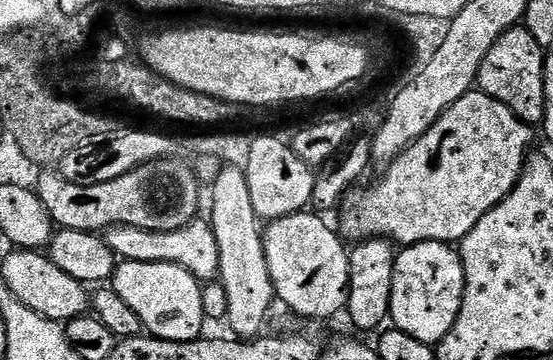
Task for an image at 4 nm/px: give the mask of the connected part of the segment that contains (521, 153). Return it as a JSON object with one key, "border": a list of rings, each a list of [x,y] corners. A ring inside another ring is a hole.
{"border":[[[477,88],[471,90],[456,100],[452,108],[445,110],[420,140],[413,142],[395,162],[385,167],[379,182],[372,183],[355,202],[345,203],[341,233],[353,240],[385,238],[402,248],[415,246],[418,242],[461,243],[462,238],[480,224],[480,216],[492,212],[492,208],[512,192],[531,153],[530,141],[534,134],[531,126],[504,108],[500,100],[492,100],[492,96]]]}

